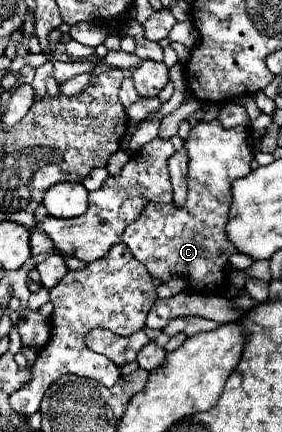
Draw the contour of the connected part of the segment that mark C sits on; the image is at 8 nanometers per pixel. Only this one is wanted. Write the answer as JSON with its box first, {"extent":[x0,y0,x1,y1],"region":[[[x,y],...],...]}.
{"extent":[123,120,253,292],"region":[[[215,120],[211,122],[199,122],[191,128],[185,148],[189,154],[189,172],[187,172],[187,200],[185,206],[175,206],[175,204],[157,204],[157,202],[147,202],[141,214],[125,228],[123,232],[123,242],[131,250],[131,254],[149,270],[151,276],[159,278],[161,282],[169,282],[171,278],[183,278],[185,286],[189,292],[223,292],[227,288],[227,266],[229,266],[229,256],[237,252],[233,242],[225,234],[227,218],[229,218],[229,208],[233,200],[231,184],[237,178],[243,178],[245,174],[251,172],[249,164],[253,160],[253,148],[249,146],[249,128],[245,126],[235,126],[235,128],[223,128]]]}

